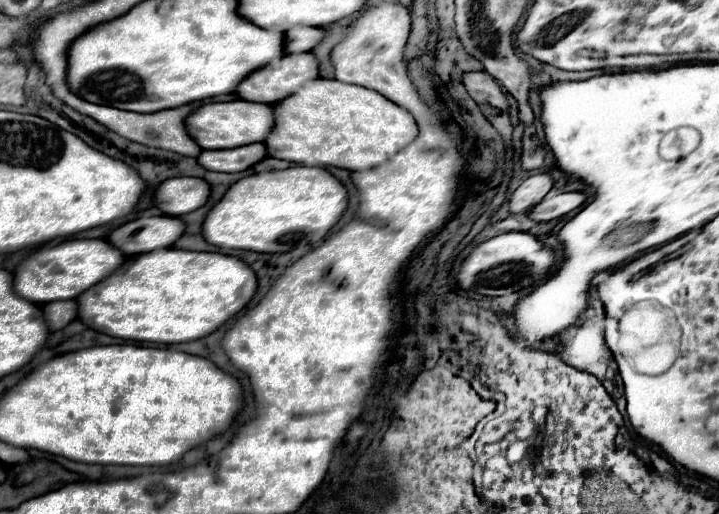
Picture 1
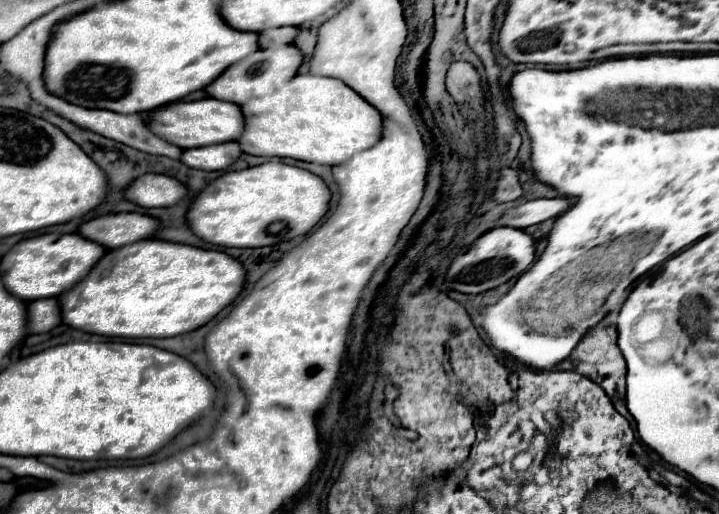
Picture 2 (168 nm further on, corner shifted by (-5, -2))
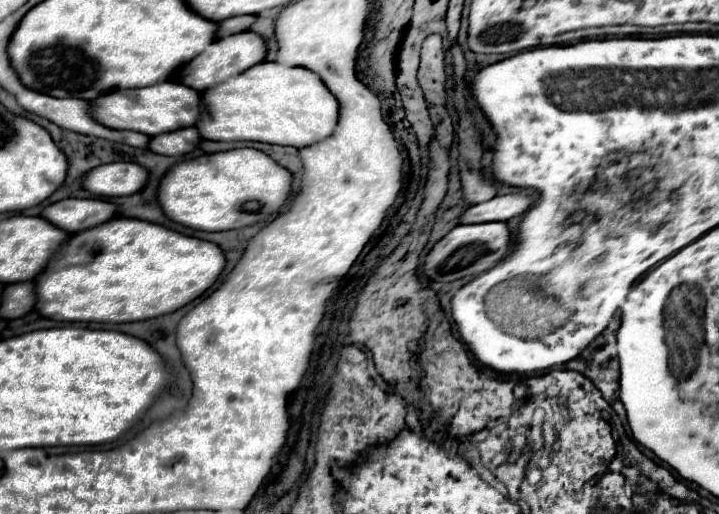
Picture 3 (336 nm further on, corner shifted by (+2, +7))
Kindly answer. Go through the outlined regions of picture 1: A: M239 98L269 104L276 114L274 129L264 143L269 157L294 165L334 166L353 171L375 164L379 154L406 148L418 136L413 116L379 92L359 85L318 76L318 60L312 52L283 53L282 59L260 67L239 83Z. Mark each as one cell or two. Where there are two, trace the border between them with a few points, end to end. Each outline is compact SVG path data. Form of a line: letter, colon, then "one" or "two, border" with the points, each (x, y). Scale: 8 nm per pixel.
A: two, border (318, 78), (304, 83), (272, 105)

